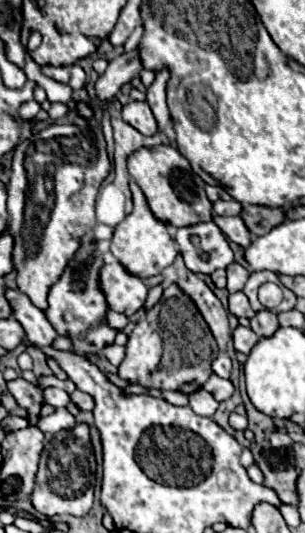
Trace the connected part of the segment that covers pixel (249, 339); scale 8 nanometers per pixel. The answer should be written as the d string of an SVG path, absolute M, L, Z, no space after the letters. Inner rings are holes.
M236 327L236 331L234 331L232 337L234 337L236 351L240 351L244 355L248 355L250 349L260 341L260 337L250 327Z

